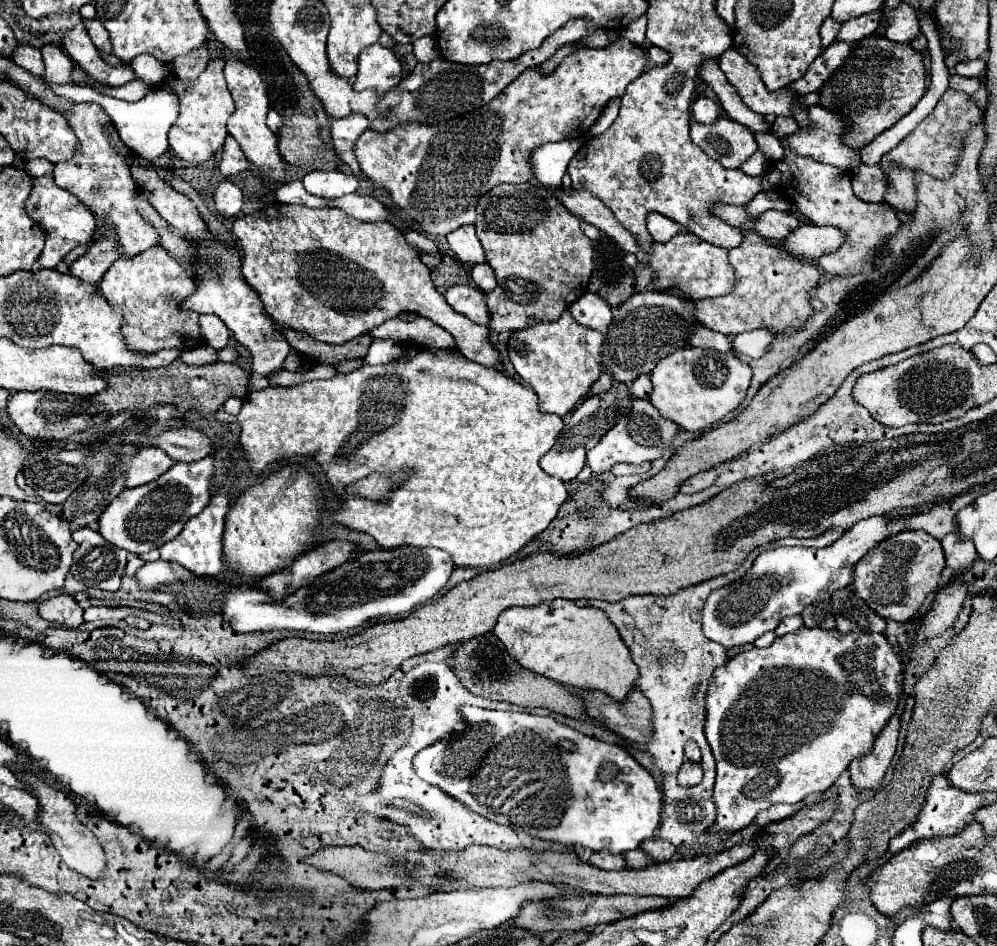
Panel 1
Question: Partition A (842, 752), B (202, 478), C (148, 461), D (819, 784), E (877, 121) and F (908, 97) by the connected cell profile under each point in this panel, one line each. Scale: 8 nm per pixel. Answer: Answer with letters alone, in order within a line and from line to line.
A D
B
C
E F

